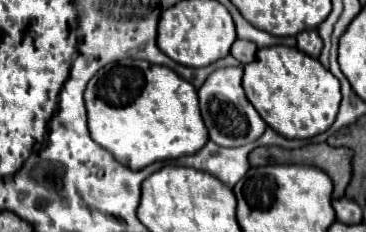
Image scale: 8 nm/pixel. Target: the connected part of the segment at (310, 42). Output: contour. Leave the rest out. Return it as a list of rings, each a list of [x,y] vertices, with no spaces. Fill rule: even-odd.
[[[307,29],[307,31],[303,31],[303,33],[297,35],[297,47],[303,53],[307,53],[307,55],[311,55],[311,57],[317,59],[319,53],[321,53],[323,41],[321,41],[321,37],[319,37],[319,33],[315,29]]]

